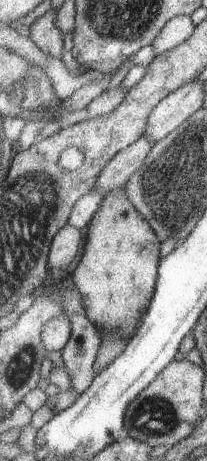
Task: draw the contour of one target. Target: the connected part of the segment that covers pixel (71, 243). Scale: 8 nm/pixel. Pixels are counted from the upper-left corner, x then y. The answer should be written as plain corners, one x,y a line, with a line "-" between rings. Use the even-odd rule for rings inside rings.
71,225
63,227
51,245
48,264
53,269
70,271
71,263
79,257
81,245
83,245
83,230
80,231

